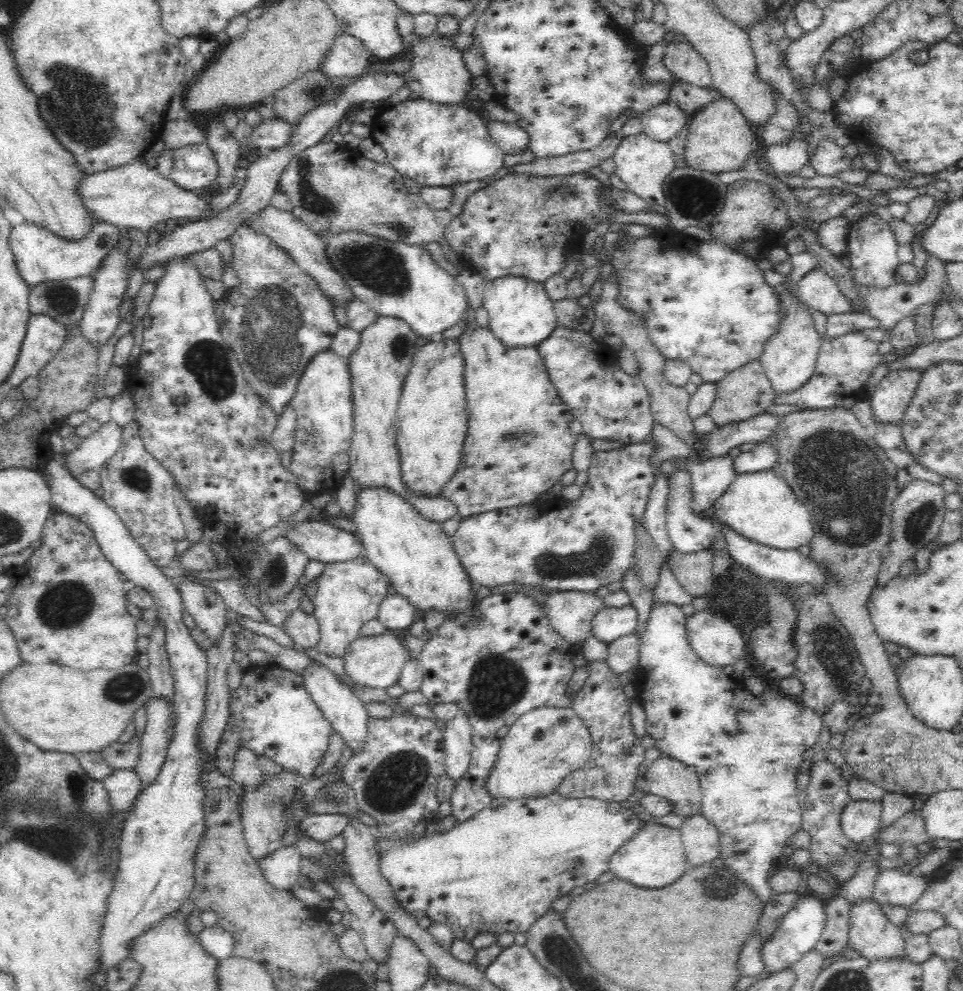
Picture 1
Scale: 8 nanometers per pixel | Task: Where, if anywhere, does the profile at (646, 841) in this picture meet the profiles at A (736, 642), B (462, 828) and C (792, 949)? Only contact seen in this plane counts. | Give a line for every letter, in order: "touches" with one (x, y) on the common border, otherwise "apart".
A: apart
B: touches (623, 843)
C: apart

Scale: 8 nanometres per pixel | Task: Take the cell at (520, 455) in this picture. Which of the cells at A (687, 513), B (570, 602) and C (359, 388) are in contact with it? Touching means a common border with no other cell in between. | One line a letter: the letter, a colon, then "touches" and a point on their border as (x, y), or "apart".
A: apart
B: apart
C: touches (451, 502)

